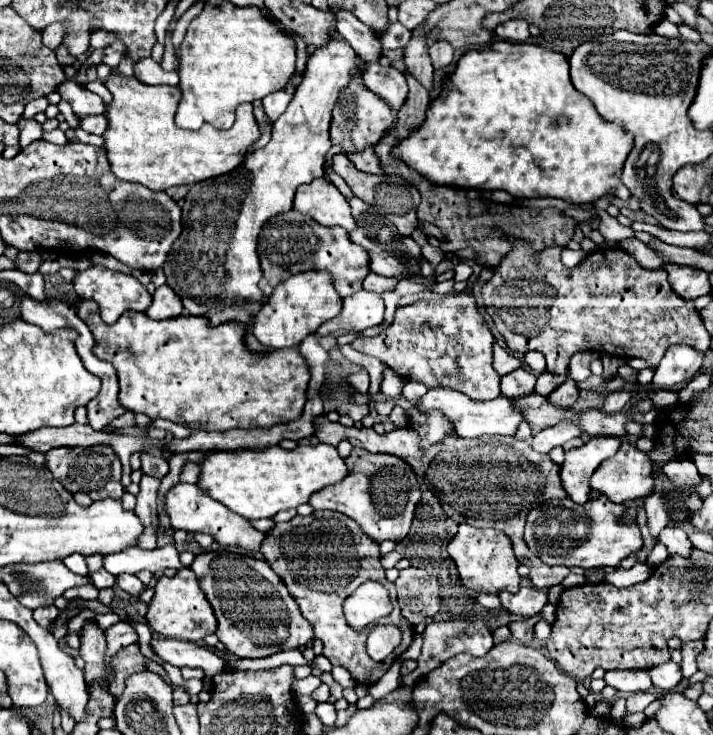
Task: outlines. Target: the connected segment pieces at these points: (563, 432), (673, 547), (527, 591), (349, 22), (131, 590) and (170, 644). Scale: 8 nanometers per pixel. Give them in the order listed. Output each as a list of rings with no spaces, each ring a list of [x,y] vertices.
[[[562,421],[558,425],[538,431],[532,439],[532,447],[538,453],[548,453],[552,447],[564,445],[566,441],[570,441],[574,437],[584,437],[582,427],[578,427],[578,423],[574,423],[574,421]]]
[[[670,523],[670,525],[666,525],[666,529],[660,533],[658,539],[668,547],[668,553],[670,553],[670,555],[690,557],[692,543],[688,541],[688,535],[686,535],[686,531],[684,531],[682,527]]]
[[[520,587],[518,593],[508,593],[508,591],[500,591],[498,593],[500,603],[522,617],[532,617],[536,613],[542,611],[542,607],[548,603],[548,593],[546,591],[538,591],[534,587]]]
[[[334,11],[334,27],[338,27],[338,33],[354,47],[354,51],[364,59],[364,61],[378,61],[382,53],[380,39],[376,37],[374,29],[358,21],[354,15],[348,11]]]
[[[122,573],[122,575],[116,575],[116,585],[126,591],[128,595],[132,597],[138,597],[144,589],[144,585],[140,583],[140,579],[136,575],[128,575],[128,573]]]
[[[152,639],[150,645],[162,661],[176,667],[198,667],[204,669],[208,677],[214,677],[226,669],[226,653],[218,653],[212,647],[200,643],[180,639]]]

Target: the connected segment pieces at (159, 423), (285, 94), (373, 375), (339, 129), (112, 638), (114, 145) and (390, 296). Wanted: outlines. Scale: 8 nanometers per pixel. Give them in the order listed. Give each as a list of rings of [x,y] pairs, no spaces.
[[[155,419],[150,424],[144,427],[144,429],[149,428],[160,428],[165,431],[169,431],[172,435],[178,439],[182,439],[184,437],[188,437],[190,435],[191,430],[187,427],[184,427],[181,424],[174,423],[165,419]]]
[[[302,77],[296,79],[294,87],[290,87],[290,89],[280,89],[280,91],[270,93],[270,95],[266,95],[266,97],[262,99],[262,107],[264,107],[264,113],[266,113],[266,117],[268,117],[268,125],[272,125],[272,123],[286,111],[286,107],[288,107],[288,103],[290,103],[290,99],[292,99],[292,95],[294,95],[294,89],[296,89],[296,85],[300,83],[300,79],[302,79]]]
[[[344,345],[342,347],[342,355],[356,363],[358,367],[366,369],[368,375],[370,375],[370,389],[368,389],[368,397],[373,397],[380,391],[380,381],[382,381],[382,369],[384,369],[384,363],[380,363],[376,357],[370,357],[370,355],[364,355],[364,353],[358,353],[354,351],[350,345]]]
[[[360,75],[352,77],[350,85],[342,91],[342,95],[338,97],[334,111],[332,111],[332,125],[330,125],[330,137],[332,143],[340,143],[342,145],[342,153],[350,153],[350,151],[362,151],[368,145],[374,145],[390,127],[392,127],[394,115],[390,111],[390,107],[374,93],[370,93],[364,85]]]
[[[120,621],[120,623],[116,623],[116,625],[112,625],[112,627],[106,629],[106,639],[108,639],[108,650],[104,663],[110,663],[112,655],[118,649],[134,643],[138,639],[138,635],[136,635],[136,631],[132,629],[130,623]]]
[[[116,69],[112,75],[104,81],[106,89],[112,93],[112,101],[106,103],[106,119],[110,127],[106,129],[104,137],[104,149],[106,157],[110,163],[112,173],[130,183],[140,183],[152,191],[166,191],[168,187],[174,185],[194,185],[198,181],[210,179],[224,175],[232,169],[236,169],[244,161],[244,151],[248,149],[250,143],[254,143],[260,137],[258,123],[252,113],[252,105],[244,103],[238,107],[238,119],[230,129],[216,129],[212,125],[204,125],[198,131],[188,131],[180,129],[174,125],[174,113],[176,113],[176,101],[180,101],[180,89],[178,87],[168,87],[168,85],[146,85],[140,79],[124,77]]]
[[[394,289],[390,292],[382,293],[381,296],[385,302],[384,322],[386,323],[385,328],[387,328],[391,325],[394,319],[394,313],[397,308],[396,304],[398,302],[398,295]]]

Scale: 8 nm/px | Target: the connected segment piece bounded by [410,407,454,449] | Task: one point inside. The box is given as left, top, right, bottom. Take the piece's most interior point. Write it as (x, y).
(433, 427)

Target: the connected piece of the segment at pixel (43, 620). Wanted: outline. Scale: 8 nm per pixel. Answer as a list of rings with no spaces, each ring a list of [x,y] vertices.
[[[54,605],[34,609],[34,619],[36,619],[36,623],[38,623],[40,627],[48,627],[48,625],[54,621],[56,615],[58,615],[58,609],[56,609]]]

